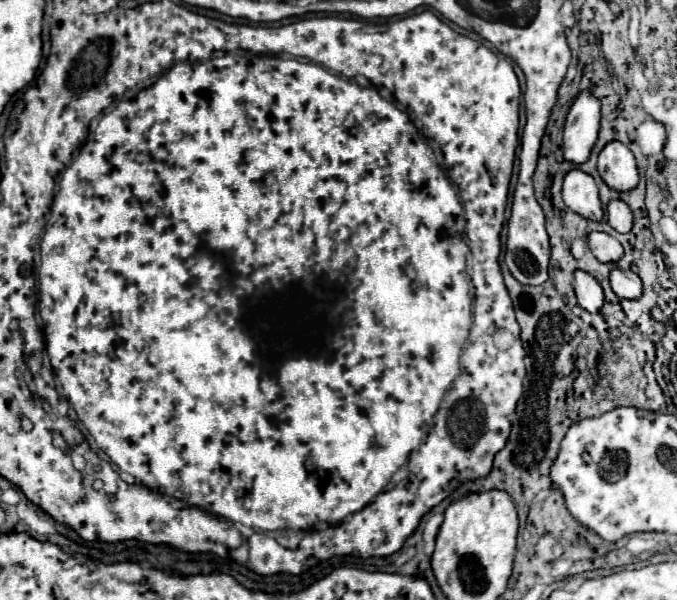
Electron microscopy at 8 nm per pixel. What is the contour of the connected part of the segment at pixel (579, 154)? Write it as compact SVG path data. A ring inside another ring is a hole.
M584 92L572 104L564 128L564 158L572 164L584 164L598 140L600 102Z

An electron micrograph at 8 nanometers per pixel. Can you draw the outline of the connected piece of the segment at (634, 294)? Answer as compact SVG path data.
M614 268L614 272L610 272L610 286L616 296L626 300L636 300L642 296L642 280L630 270Z

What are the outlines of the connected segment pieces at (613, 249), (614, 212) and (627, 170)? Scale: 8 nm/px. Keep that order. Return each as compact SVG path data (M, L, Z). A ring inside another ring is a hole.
M592 232L592 234L588 236L588 242L590 242L592 254L594 254L600 262L616 264L616 262L624 256L622 244L620 244L616 238L612 238L610 234L604 234L604 232Z
M612 200L608 204L608 224L620 234L626 234L632 230L632 212L626 202Z
M610 142L598 156L598 172L602 180L616 192L630 192L638 186L636 160L622 142Z

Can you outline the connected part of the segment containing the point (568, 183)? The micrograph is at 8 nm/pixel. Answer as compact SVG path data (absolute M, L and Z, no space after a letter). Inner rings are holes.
M570 170L564 178L562 196L566 206L586 220L602 220L604 210L598 198L598 186L594 178L582 170Z

